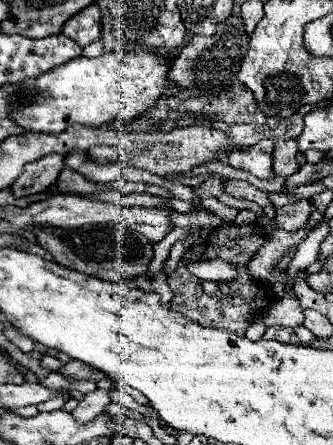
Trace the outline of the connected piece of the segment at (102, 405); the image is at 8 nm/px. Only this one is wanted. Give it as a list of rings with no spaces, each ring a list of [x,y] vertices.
[[[96,388],[94,392],[84,394],[84,398],[80,400],[80,404],[76,406],[76,410],[74,410],[72,414],[74,414],[74,418],[76,418],[78,422],[90,422],[90,420],[94,420],[98,414],[102,414],[110,402],[112,402],[110,390]]]

